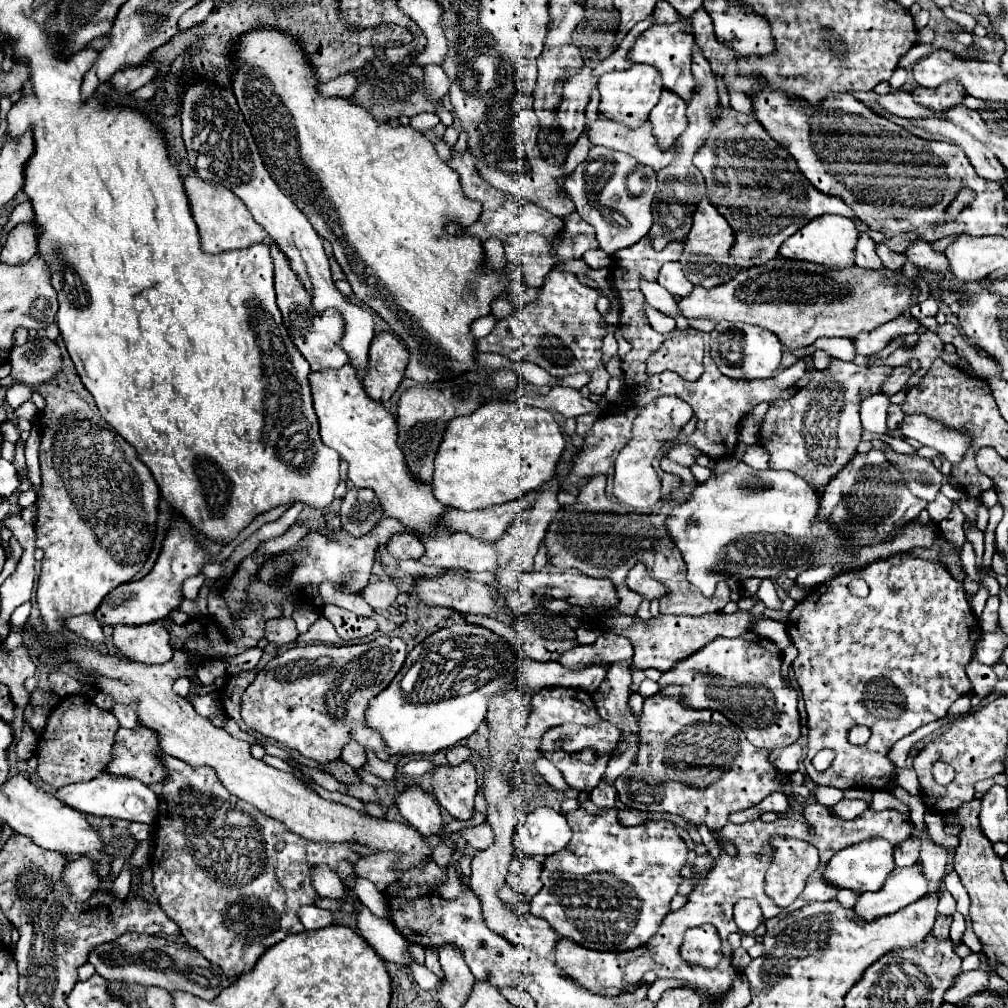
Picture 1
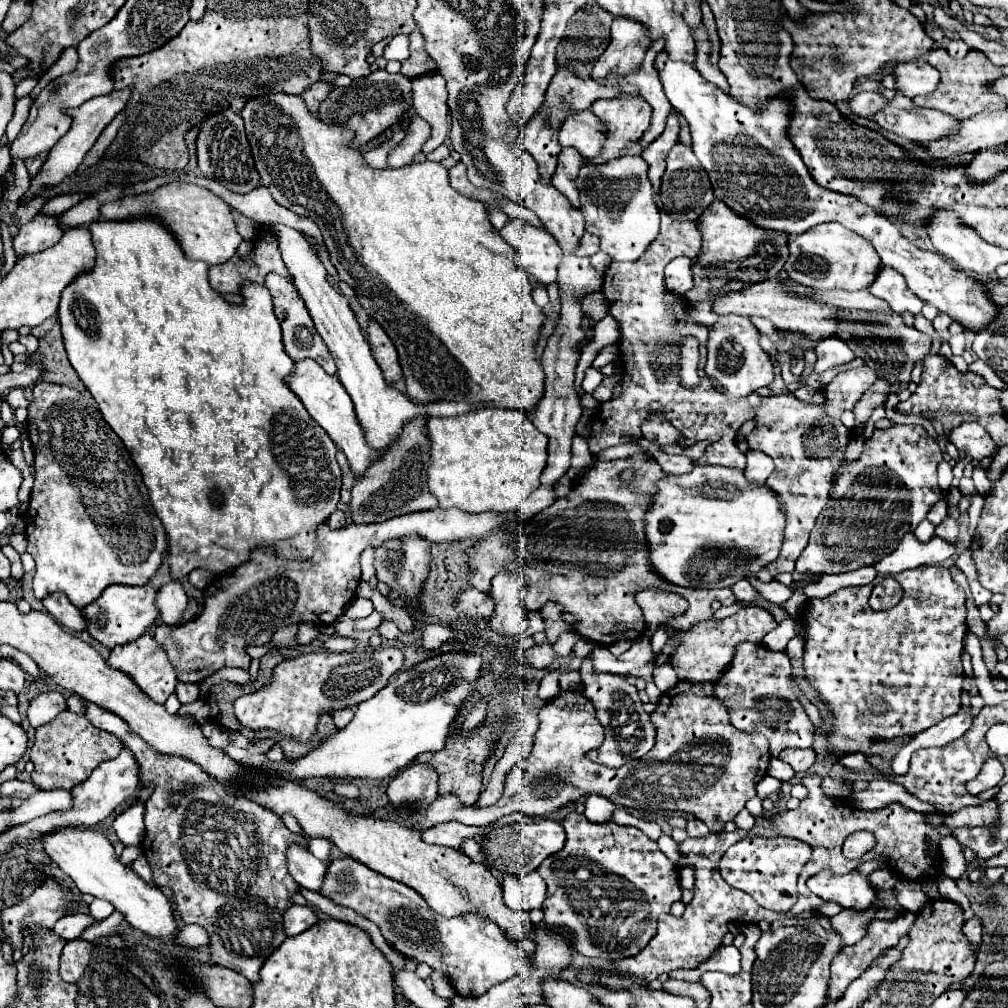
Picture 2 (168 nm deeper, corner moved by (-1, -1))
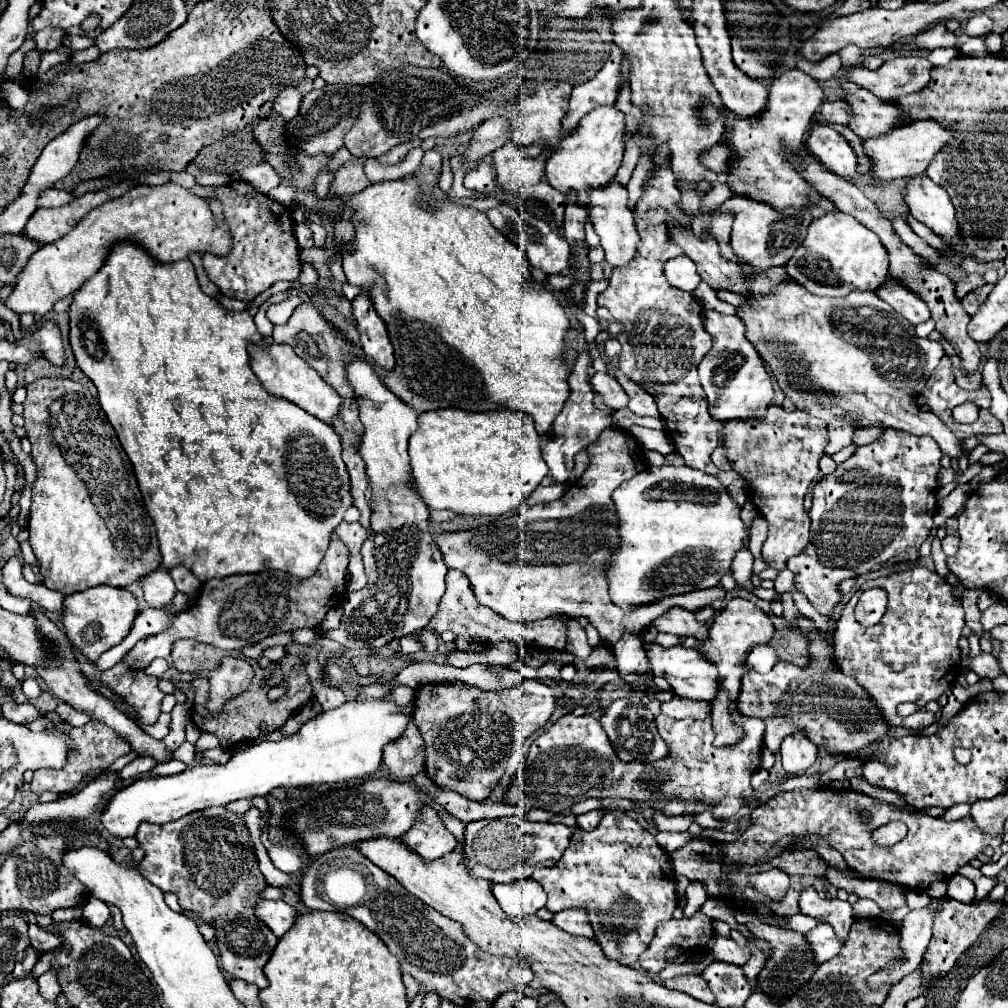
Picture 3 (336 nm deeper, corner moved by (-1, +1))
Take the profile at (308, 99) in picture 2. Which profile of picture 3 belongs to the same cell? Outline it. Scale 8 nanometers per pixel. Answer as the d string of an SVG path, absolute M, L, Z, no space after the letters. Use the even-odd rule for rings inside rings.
M290 87L290 89L284 89L276 103L274 103L274 113L280 113L284 115L284 119L294 119L298 115L298 109L300 109L300 103L302 103L302 97L304 93L296 87Z

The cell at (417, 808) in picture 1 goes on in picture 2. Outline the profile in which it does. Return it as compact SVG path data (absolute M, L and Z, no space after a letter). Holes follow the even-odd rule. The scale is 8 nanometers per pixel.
M412 761L388 785L388 799L394 807L414 803L416 809L426 809L438 797L438 775L432 765Z

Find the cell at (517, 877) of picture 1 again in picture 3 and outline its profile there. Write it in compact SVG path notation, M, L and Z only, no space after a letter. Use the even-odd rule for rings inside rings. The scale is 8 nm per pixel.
M534 879L514 883L494 883L492 893L510 917L528 917L546 905L546 893Z

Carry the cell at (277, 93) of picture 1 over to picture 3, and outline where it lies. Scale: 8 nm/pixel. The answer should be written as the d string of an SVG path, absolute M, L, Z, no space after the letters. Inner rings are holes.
M268 115L252 125L256 145L262 149L266 163L272 165L282 179L268 195L282 207L292 207L296 203L308 211L316 211L316 215L332 227L342 221L346 205L354 207L350 217L354 223L354 239L342 245L342 267L348 283L370 295L378 315L388 327L396 367L384 379L386 387L414 409L420 409L420 413L444 407L466 411L496 411L510 407L524 415L532 415L536 429L548 433L570 393L570 369L560 359L570 319L554 293L534 283L526 253L498 233L482 211L454 201L440 201L422 191L416 175L372 183L354 195L326 195L320 199L314 193L314 181L322 171L328 171L332 155L320 153L318 157L310 157L302 153L302 149L294 149L286 133L282 133L286 123L282 115ZM420 201L426 201L430 211L426 211ZM360 267L368 267L368 281L366 275L360 279Z

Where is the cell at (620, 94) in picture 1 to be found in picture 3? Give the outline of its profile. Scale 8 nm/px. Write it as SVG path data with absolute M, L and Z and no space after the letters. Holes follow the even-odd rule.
M614 105L592 109L586 117L582 117L572 137L564 139L552 153L552 157L546 161L548 183L564 195L570 189L574 189L578 193L578 203L586 205L588 189L604 187L616 175L624 151L626 151L626 119L622 117L622 111L618 111Z

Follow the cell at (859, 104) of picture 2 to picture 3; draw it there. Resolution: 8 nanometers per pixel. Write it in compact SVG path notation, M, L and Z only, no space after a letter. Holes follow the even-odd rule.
M826 101L822 115L828 123L850 123L850 105L846 101Z

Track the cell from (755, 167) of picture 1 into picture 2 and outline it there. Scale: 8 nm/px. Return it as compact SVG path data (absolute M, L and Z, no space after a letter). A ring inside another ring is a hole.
M660 53L656 57L656 67L666 97L690 125L692 151L706 169L714 195L722 197L722 201L738 215L764 229L784 231L788 235L804 233L810 227L828 221L842 223L868 239L878 251L882 265L894 267L902 273L910 291L914 291L924 303L934 305L966 329L978 333L986 327L986 323L990 323L990 319L994 319L994 315L998 315L998 307L980 281L954 269L938 253L916 247L912 241L902 237L896 225L890 223L878 209L864 205L856 197L824 189L812 179L800 153L788 137L790 115L794 109L788 95L776 95L764 101L756 111L708 83L694 65L670 61Z

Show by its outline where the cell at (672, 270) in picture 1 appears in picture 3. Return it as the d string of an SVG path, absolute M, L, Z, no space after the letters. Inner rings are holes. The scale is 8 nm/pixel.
M680 255L674 257L670 261L666 261L664 265L664 277L668 279L668 283L680 291L694 291L700 283L700 275L696 271L696 265L690 257Z

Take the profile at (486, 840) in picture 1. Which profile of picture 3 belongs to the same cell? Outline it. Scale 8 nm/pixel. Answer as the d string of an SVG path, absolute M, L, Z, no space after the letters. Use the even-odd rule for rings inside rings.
M430 807L422 809L414 827L410 831L406 831L400 839L412 851L422 855L426 861L434 861L434 859L450 853L458 845L454 835L442 823L440 815Z

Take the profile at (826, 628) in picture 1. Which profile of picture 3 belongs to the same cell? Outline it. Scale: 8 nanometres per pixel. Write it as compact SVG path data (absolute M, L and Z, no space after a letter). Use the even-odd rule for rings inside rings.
M914 567L910 571L866 581L850 597L836 621L834 661L844 675L856 679L856 683L868 693L886 723L920 731L936 721L936 713L924 711L924 707L938 701L962 673L958 647L962 627L964 609L958 597L954 597L954 587L948 585L936 571ZM874 585L888 591L888 605L880 623L864 627L854 619L854 607L860 593L872 589ZM900 703L916 703L920 711L900 717L896 713L896 705Z

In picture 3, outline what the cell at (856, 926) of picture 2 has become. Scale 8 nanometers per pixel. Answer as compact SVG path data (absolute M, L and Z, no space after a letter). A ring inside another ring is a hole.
M818 923L810 933L806 933L806 939L812 945L816 963L824 963L836 957L844 945L844 941L838 941L838 935L834 933L834 929L830 929L830 925L826 923Z

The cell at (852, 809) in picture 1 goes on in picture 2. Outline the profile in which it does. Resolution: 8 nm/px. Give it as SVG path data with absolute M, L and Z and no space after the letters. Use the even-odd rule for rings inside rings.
M886 779L872 781L868 785L868 789L860 791L858 795L852 795L850 803L854 807L862 807L862 811L872 811L872 809L878 809L878 807L886 807L886 803L902 803L904 807L910 807L914 811L922 811L922 813L930 813L930 815L938 813L934 805L918 801L912 795L906 795L906 791L902 791L902 787L898 787L896 783L890 783Z

